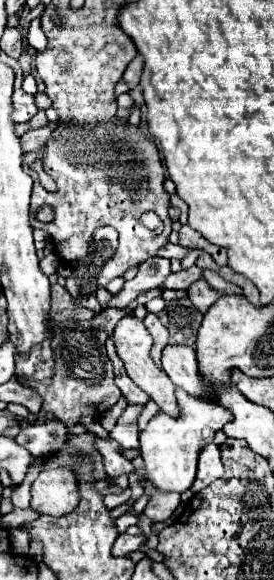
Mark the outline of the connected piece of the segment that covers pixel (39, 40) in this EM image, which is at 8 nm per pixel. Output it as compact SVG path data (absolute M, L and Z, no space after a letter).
M33 19L31 25L29 25L27 41L29 41L29 45L35 47L37 51L45 51L45 49L47 49L47 37L45 37L45 33L41 31L41 25L39 25L37 19Z

